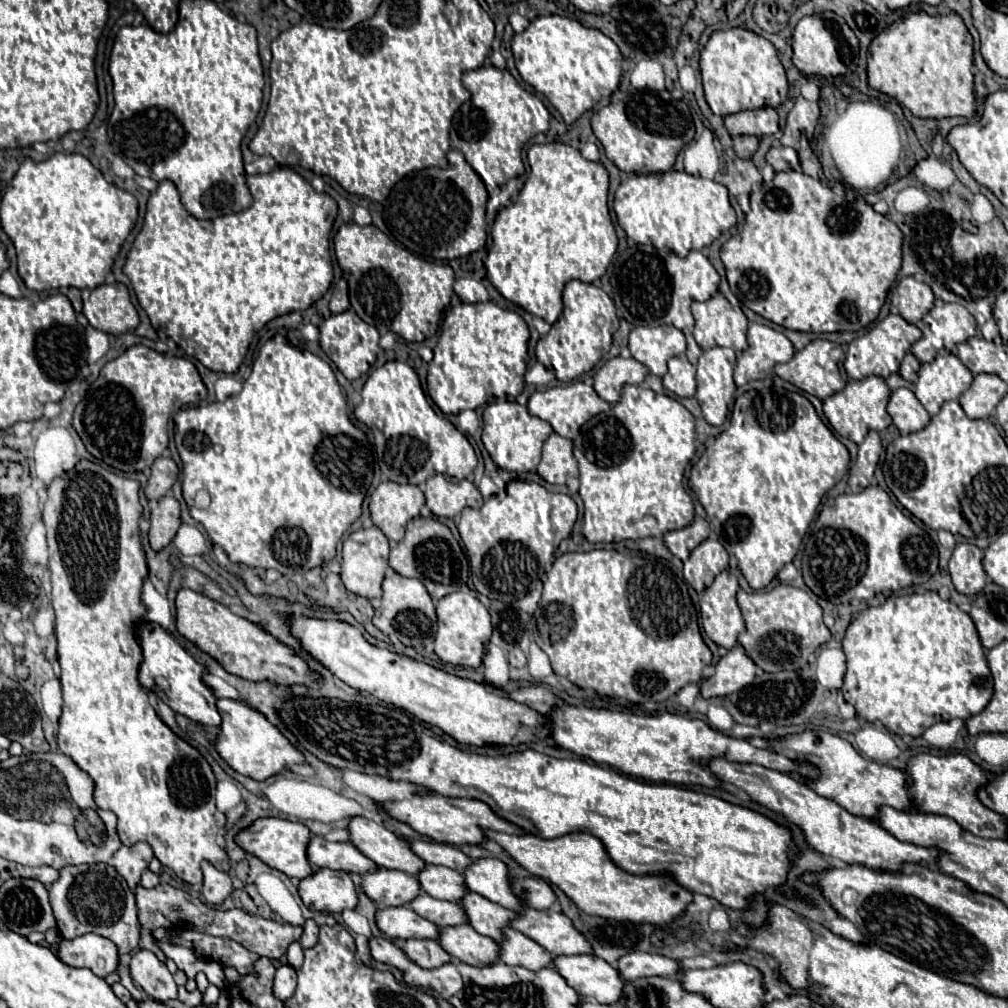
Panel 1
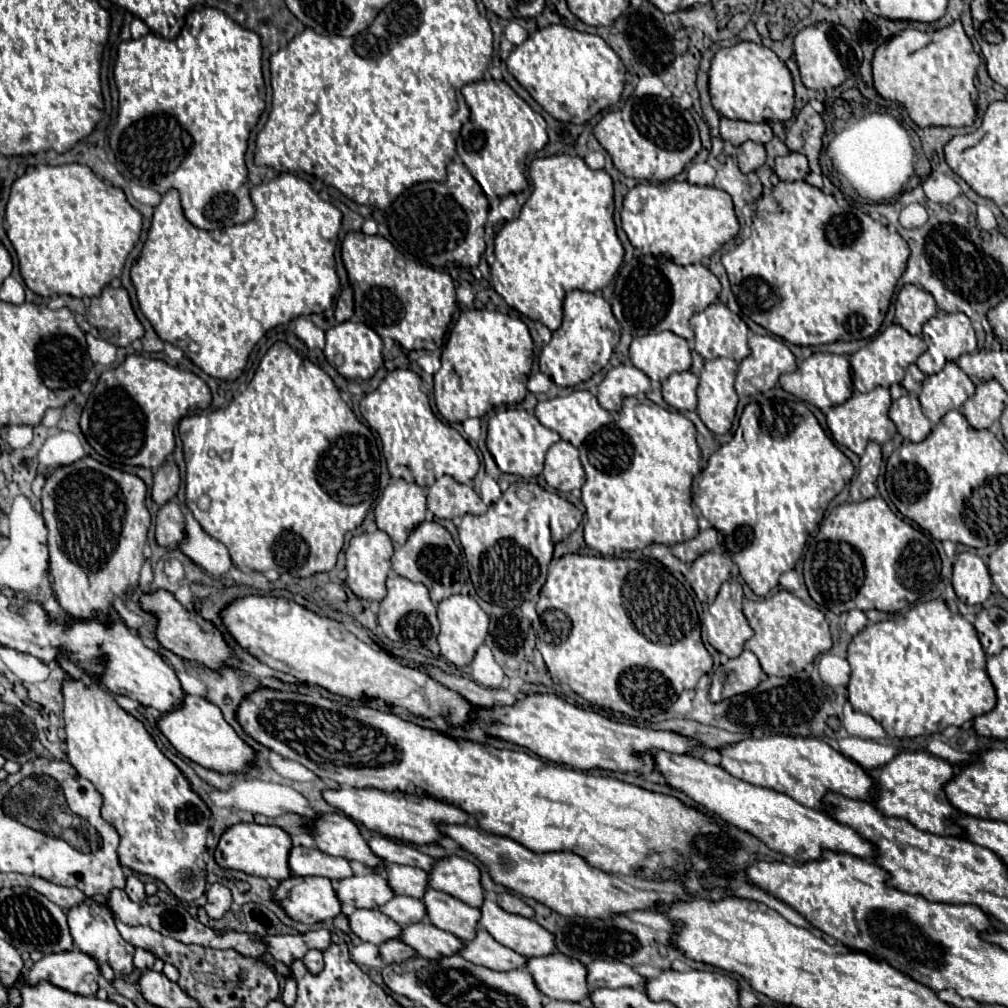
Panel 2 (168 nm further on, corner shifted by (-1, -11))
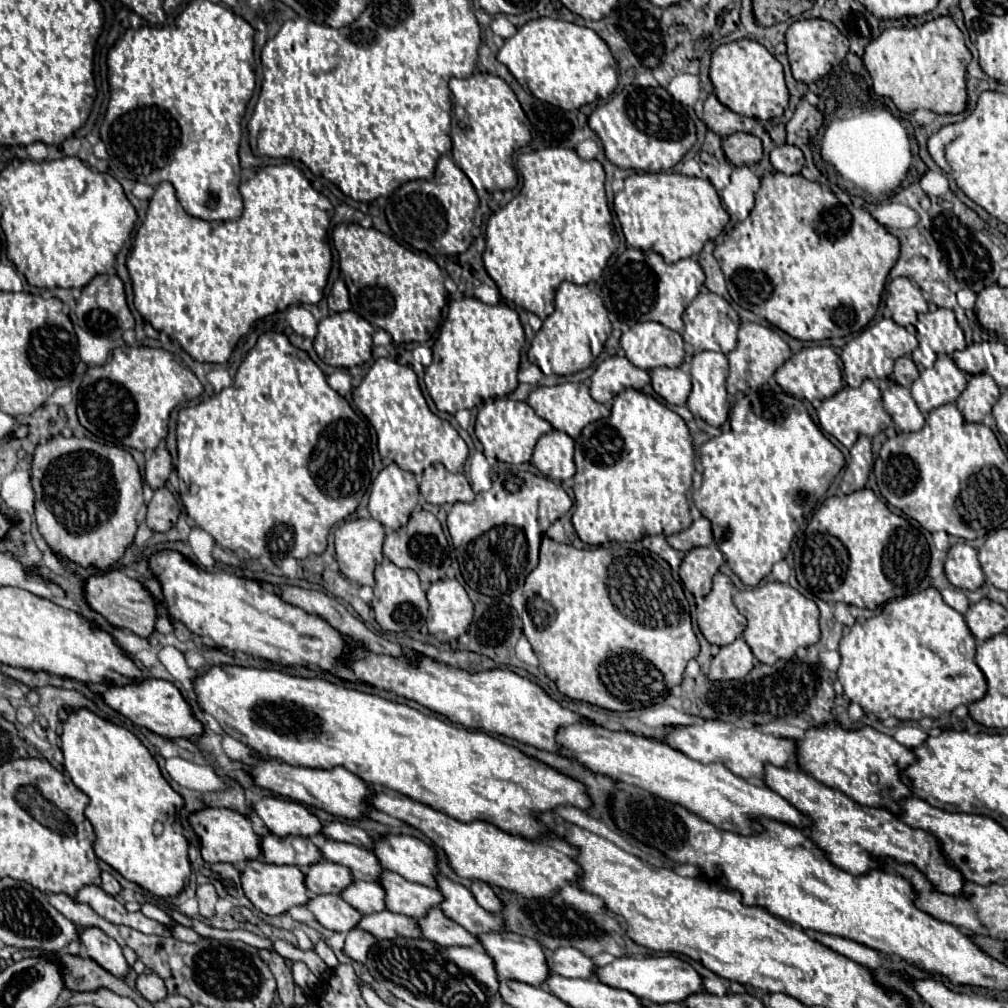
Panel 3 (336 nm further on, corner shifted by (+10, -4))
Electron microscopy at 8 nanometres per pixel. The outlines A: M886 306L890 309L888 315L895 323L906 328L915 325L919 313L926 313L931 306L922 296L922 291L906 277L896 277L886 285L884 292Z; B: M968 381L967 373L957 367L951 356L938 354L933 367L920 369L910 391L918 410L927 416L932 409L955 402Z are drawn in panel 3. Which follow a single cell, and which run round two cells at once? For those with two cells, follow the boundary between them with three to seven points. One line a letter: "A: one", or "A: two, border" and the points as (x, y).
A: one
B: one

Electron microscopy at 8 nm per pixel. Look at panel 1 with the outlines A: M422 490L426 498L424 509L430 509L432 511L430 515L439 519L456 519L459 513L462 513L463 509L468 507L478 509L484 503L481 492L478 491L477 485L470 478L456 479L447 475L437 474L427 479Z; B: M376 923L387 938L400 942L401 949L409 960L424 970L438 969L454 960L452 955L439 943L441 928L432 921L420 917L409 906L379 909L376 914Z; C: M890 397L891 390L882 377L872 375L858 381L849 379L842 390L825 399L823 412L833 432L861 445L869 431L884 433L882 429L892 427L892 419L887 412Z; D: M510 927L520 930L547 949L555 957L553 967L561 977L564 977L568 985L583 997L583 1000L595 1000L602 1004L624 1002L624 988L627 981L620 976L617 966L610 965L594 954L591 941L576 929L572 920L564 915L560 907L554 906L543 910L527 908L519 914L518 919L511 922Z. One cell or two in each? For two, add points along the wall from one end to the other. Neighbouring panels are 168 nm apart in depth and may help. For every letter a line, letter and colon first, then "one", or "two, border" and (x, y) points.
A: one
B: two, border (399, 941), (406, 938), (426, 938), (438, 941)
C: one
D: two, border (593, 954), (569, 953), (555, 958)

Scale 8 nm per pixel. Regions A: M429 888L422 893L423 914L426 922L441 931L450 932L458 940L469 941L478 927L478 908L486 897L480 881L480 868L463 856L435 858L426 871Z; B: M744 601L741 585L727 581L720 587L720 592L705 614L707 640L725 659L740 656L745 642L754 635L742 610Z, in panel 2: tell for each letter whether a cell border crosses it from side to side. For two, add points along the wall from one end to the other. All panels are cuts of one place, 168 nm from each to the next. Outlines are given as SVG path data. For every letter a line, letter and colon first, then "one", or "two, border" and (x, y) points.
A: two, border (429, 888), (443, 891), (469, 906), (477, 908)
B: one

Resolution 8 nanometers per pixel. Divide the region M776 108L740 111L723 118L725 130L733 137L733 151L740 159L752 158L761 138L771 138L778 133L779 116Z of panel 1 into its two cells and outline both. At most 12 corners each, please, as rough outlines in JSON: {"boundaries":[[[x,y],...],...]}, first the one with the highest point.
{"boundaries":[[[773,107],[740,111],[723,118],[733,138],[771,138],[780,130]],[[752,135],[733,138],[733,151],[740,159],[752,158],[759,138]]]}

